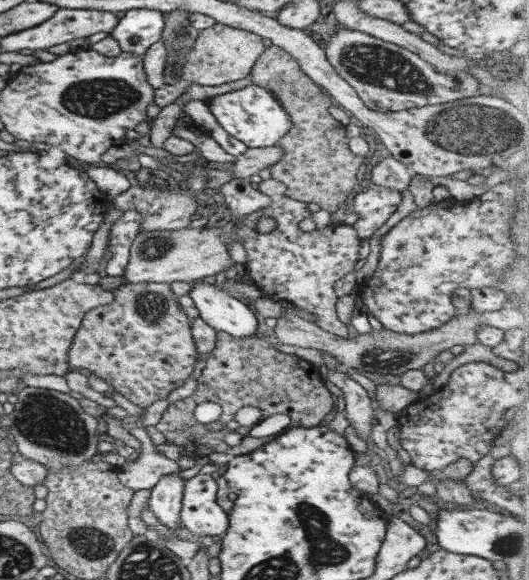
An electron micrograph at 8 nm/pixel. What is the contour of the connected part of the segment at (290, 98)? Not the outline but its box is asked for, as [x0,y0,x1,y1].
[249,45,364,211]

